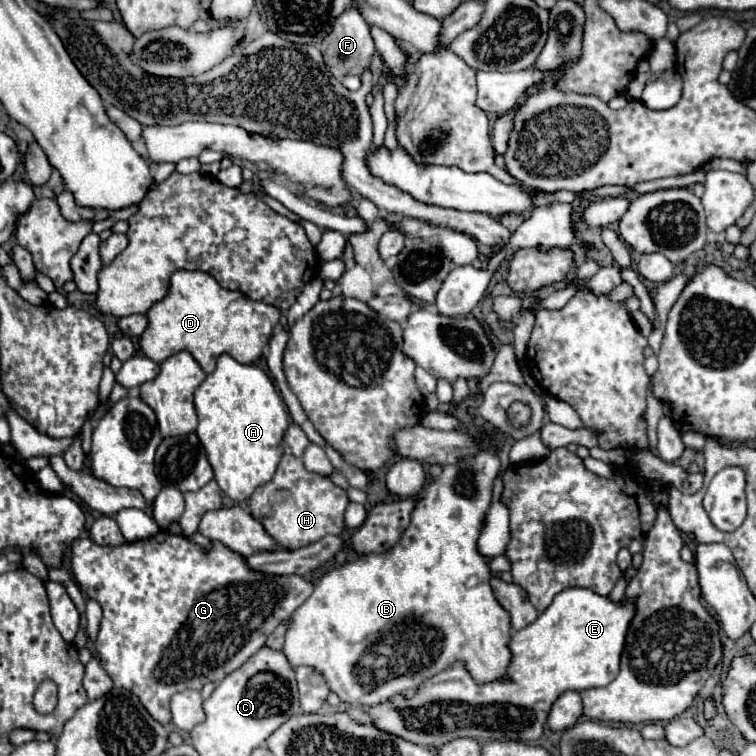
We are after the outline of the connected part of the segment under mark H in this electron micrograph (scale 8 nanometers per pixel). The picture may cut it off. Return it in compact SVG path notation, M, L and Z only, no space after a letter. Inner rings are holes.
M284 455L274 479L254 491L250 513L284 549L300 549L320 541L328 533L338 535L344 529L344 509L348 503L344 489L336 487L328 477L306 471L302 459Z

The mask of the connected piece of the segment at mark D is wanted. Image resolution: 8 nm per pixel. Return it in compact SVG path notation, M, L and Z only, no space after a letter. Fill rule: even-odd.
M180 269L180 271L172 273L170 289L168 289L166 297L160 299L158 303L154 303L148 309L146 317L148 317L148 327L140 335L138 345L148 359L152 359L156 363L162 363L170 355L186 349L202 365L204 373L212 373L212 369L216 365L216 357L220 357L222 353L232 355L240 363L254 363L262 355L262 349L268 345L272 329L276 327L276 323L280 319L280 311L276 307L268 305L268 303L252 301L252 299L244 297L244 293L240 293L240 291L222 289L216 283L216 279L210 277L204 271L184 271L184 269Z

